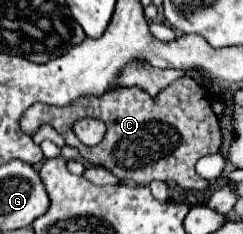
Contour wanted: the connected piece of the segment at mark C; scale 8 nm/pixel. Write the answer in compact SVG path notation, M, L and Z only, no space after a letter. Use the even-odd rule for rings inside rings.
M189 78L175 80L173 84L163 88L157 98L151 98L143 88L131 86L131 88L115 88L113 92L105 92L103 96L81 96L65 108L33 104L21 118L21 130L31 136L41 124L51 124L65 138L65 142L69 146L75 146L81 152L81 156L85 160L89 160L91 164L111 170L119 180L133 180L141 186L149 184L153 180L161 180L161 182L177 184L183 190L203 192L209 188L209 180L195 174L195 162L205 154L213 154L213 152L221 150L221 134L217 128L217 116L213 114L213 110L209 106L209 94L205 92L205 88L201 88L195 80L189 80ZM85 116L99 118L107 124L107 134L105 134L103 142L97 146L91 146L91 148L83 146L71 130L73 122L79 118L85 118Z

